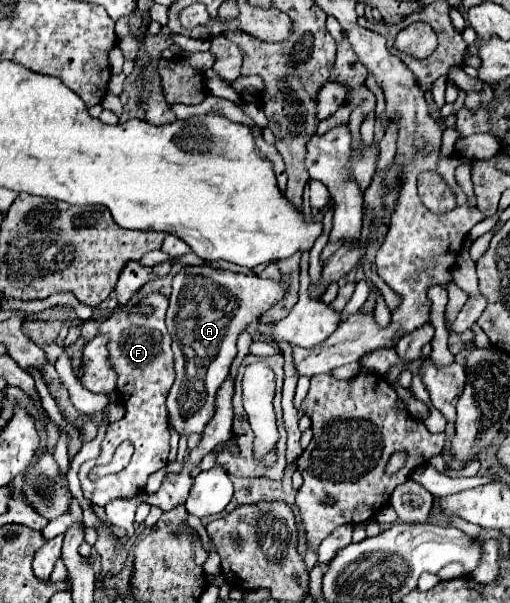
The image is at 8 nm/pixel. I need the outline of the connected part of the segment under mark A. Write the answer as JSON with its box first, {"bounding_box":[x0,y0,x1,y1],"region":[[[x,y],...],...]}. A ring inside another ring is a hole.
{"bounding_box":[166,265,290,435],"region":[[[188,265],[182,267],[172,281],[170,307],[166,313],[168,333],[172,335],[172,351],[176,361],[176,381],[166,397],[166,409],[170,413],[170,425],[178,435],[202,433],[204,425],[212,419],[216,409],[216,389],[228,377],[228,369],[232,359],[236,357],[236,339],[242,331],[246,331],[252,323],[258,323],[260,317],[276,305],[276,301],[284,299],[288,293],[290,281],[274,281],[262,279],[260,275],[244,275],[232,273],[224,269],[214,269],[210,265]],[[216,289],[226,295],[226,301],[218,303]],[[184,307],[190,309],[188,327],[184,329]],[[204,355],[214,355],[212,361],[204,367]]]}

